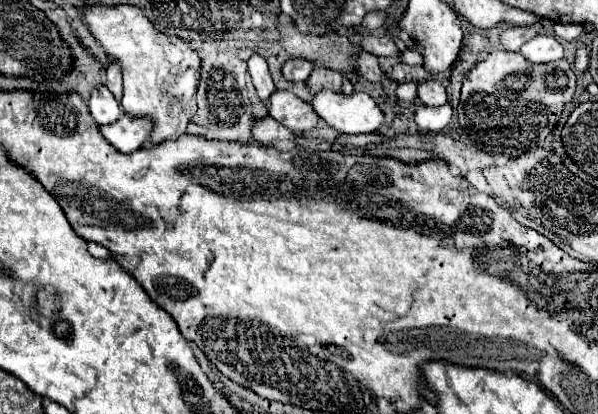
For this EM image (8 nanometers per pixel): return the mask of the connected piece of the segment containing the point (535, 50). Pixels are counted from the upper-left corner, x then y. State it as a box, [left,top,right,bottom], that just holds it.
[521,35,563,63]

